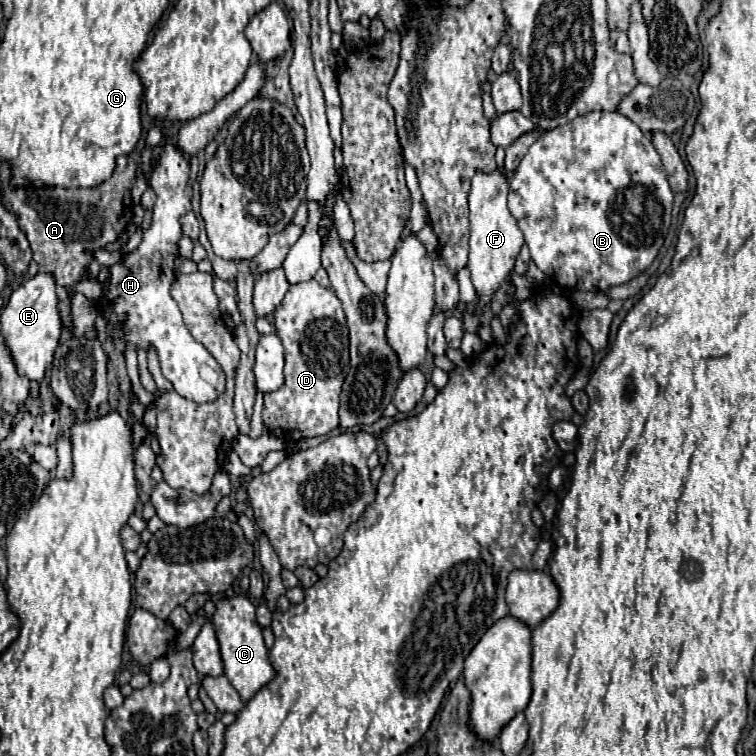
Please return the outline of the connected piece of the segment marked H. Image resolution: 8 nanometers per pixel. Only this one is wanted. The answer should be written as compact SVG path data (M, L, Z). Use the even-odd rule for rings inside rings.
M165 137L161 143L161 155L149 177L149 185L157 193L153 223L143 233L139 249L125 255L121 263L109 269L109 281L105 283L107 295L99 301L99 307L109 319L109 333L113 337L115 325L121 323L127 343L133 343L137 349L155 345L161 361L161 371L173 383L175 391L195 403L207 403L215 401L225 391L225 371L215 361L215 357L191 337L177 303L169 295L169 287L175 281L173 263L177 257L177 241L181 239L179 217L191 209L191 199L185 191L189 175L191 169L185 153Z

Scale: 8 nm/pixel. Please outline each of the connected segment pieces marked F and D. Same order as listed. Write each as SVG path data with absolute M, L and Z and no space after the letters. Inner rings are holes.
M495 169L491 173L479 171L473 177L471 185L471 195L469 195L469 221L471 221L471 241L469 241L469 271L471 271L471 281L475 285L475 291L479 295L479 301L475 305L475 311L479 313L489 301L491 295L499 289L501 283L507 281L507 275L511 273L513 259L523 247L523 233L515 221L515 217L507 209L507 193L509 193L509 181L503 171Z
M315 279L295 283L275 309L273 325L285 349L285 385L265 395L267 429L283 441L331 433L339 425L339 395L349 373L349 331L339 299L331 289L319 287Z

